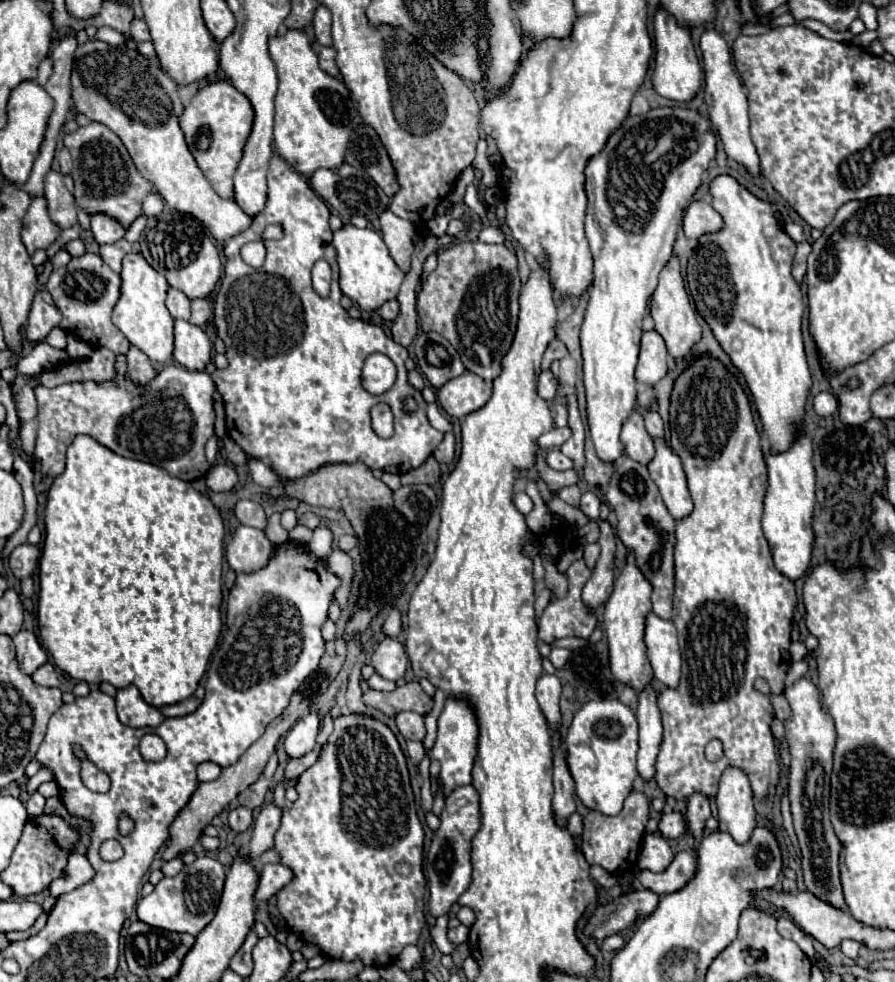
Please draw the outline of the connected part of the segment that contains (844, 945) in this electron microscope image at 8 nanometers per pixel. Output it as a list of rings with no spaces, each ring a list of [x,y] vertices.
[[[844,940],[841,942],[841,951],[845,956],[850,956],[850,958],[854,959],[858,965],[862,965],[862,961],[860,961],[858,953],[859,949],[863,946],[862,943],[858,941],[847,941]]]

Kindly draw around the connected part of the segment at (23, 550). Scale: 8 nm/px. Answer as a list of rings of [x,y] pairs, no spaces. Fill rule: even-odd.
[[[24,542],[24,544],[16,546],[10,554],[10,570],[14,572],[16,578],[32,576],[36,572],[38,558],[40,558],[40,548],[36,544]]]

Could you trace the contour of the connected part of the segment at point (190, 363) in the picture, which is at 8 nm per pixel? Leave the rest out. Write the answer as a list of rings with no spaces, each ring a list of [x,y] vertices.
[[[174,322],[174,360],[188,370],[206,370],[212,358],[212,344],[202,328],[186,322]]]

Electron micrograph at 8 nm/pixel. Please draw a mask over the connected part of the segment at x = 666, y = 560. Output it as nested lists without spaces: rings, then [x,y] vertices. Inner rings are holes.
[[[624,454],[616,466],[610,480],[610,490],[606,494],[606,502],[618,514],[616,534],[624,542],[626,548],[636,552],[636,564],[642,574],[652,582],[652,612],[658,618],[670,620],[672,618],[672,600],[674,600],[674,526],[676,520],[670,518],[654,480],[650,480],[648,468],[640,462],[634,462],[628,454]]]

